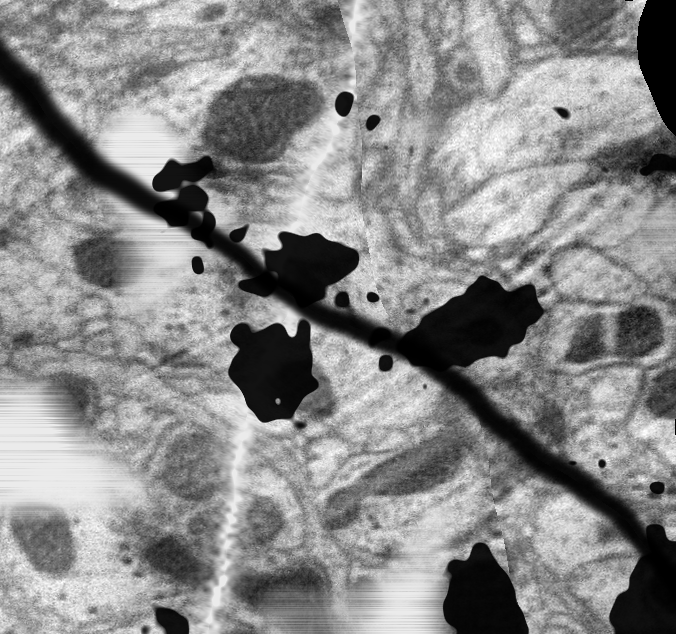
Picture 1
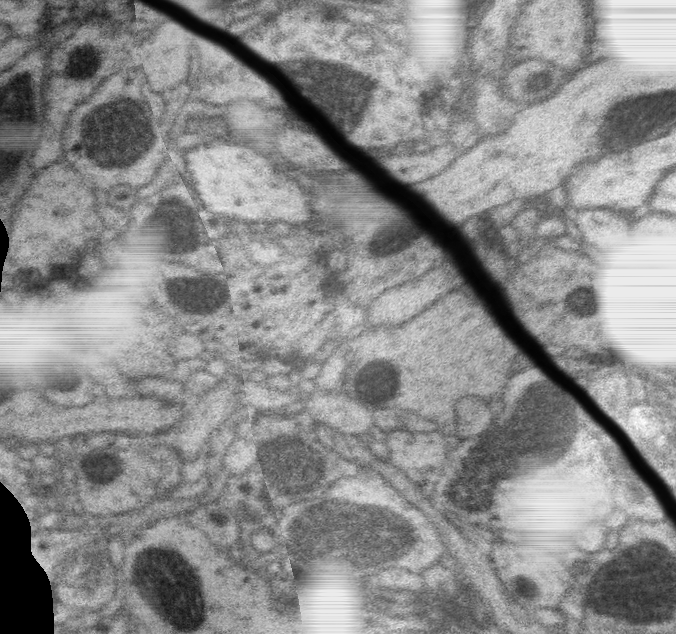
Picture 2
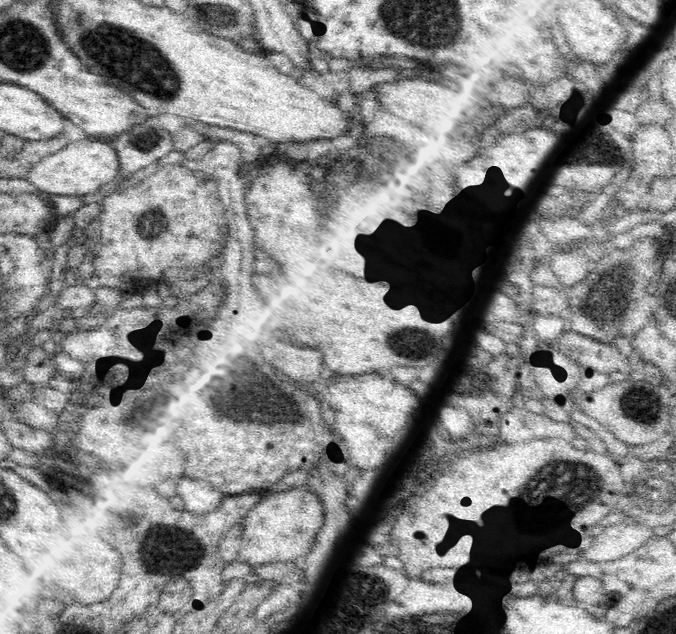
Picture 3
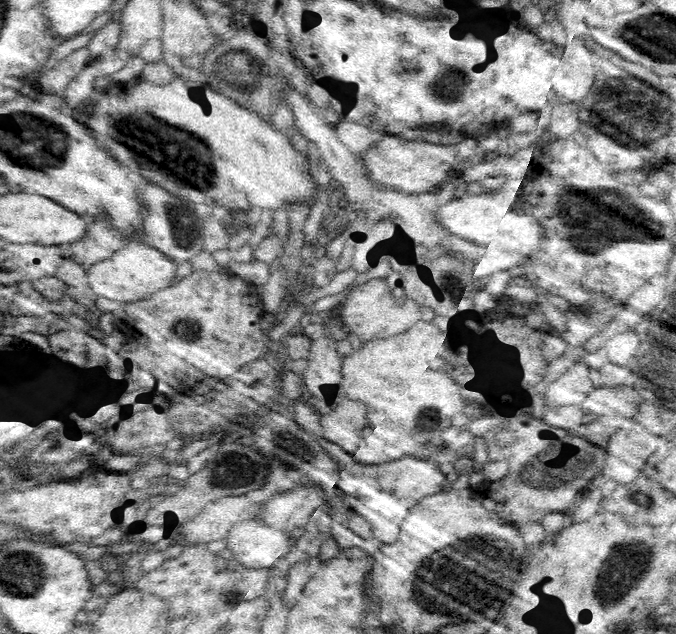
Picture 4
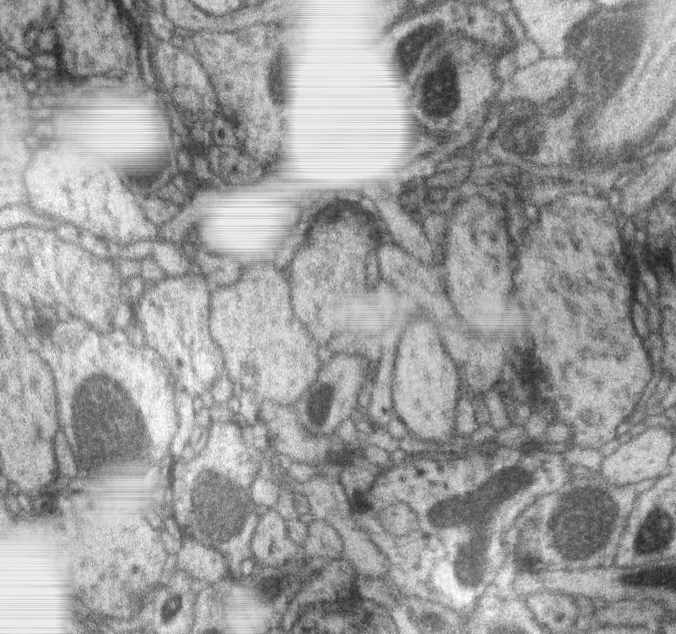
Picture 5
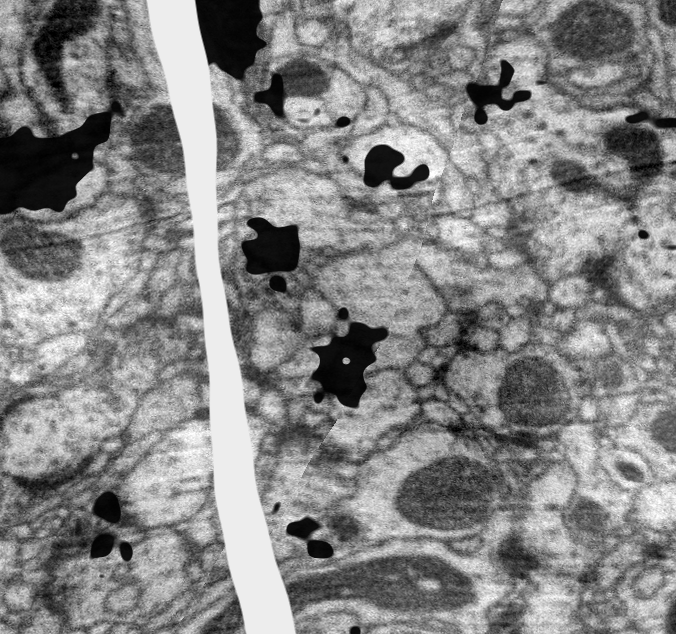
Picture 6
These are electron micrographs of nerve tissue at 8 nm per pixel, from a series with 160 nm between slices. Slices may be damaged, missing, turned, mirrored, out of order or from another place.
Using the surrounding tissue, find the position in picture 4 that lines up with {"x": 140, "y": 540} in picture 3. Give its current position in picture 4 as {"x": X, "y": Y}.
{"x": 195, "y": 585}

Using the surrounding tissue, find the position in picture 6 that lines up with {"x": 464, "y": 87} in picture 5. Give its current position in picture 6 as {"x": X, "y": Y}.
{"x": 119, "y": 60}

